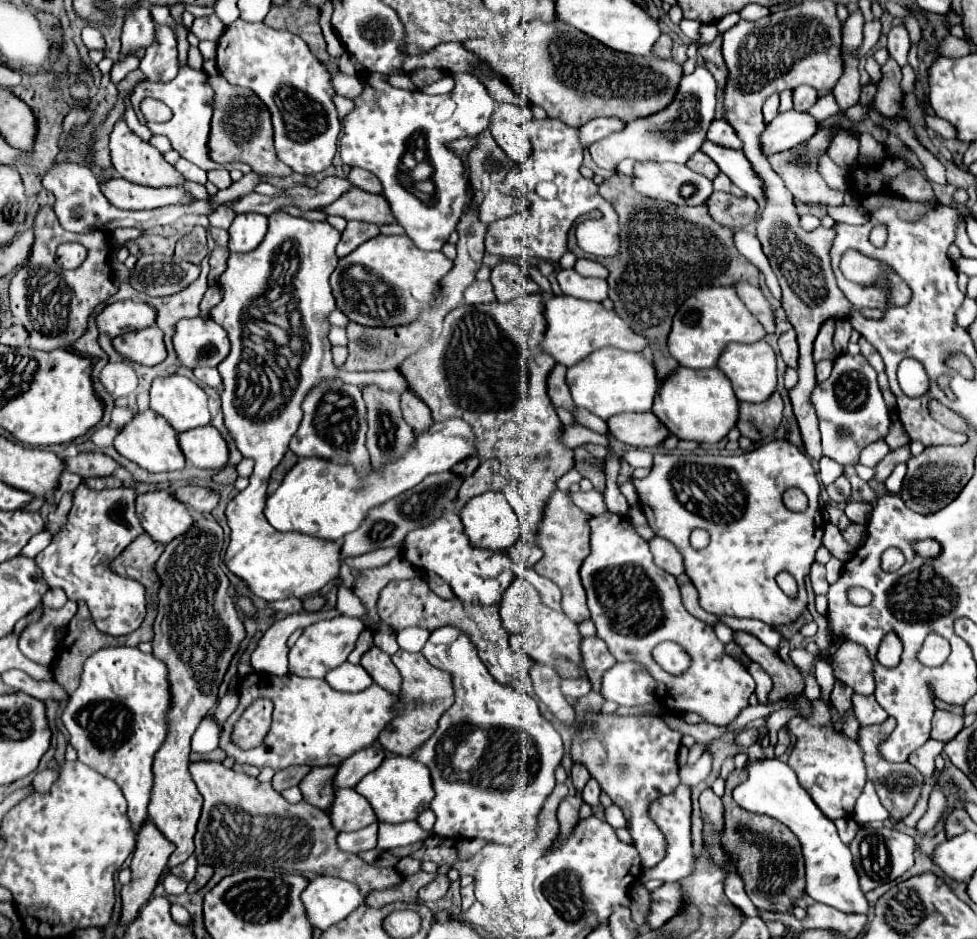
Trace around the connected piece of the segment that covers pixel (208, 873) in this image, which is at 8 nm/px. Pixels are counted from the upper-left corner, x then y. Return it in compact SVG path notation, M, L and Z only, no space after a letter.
M198 865L196 877L188 883L188 893L196 893L198 889L202 889L212 875L214 875L214 869L212 869L212 867L208 867L208 865Z

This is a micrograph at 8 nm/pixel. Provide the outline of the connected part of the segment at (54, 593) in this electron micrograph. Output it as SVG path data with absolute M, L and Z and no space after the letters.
M50 589L50 591L44 595L44 599L42 599L42 603L48 605L48 607L52 607L52 609L62 607L66 601L68 601L68 597L66 597L66 593L64 593L62 589Z

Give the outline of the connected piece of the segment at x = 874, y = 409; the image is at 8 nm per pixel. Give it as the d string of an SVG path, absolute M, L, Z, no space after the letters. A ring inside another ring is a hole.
M850 353L838 355L834 359L832 375L814 387L810 401L820 421L822 453L840 465L856 467L860 459L860 451L866 445L880 441L888 435L888 429L892 423L890 411L882 399L882 393L876 381L876 371L870 367L870 363L862 355L850 355ZM840 425L848 427L852 431L852 437L842 439L838 435Z

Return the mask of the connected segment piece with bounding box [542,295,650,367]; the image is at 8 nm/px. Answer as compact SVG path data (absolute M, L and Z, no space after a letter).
M558 295L546 301L546 321L548 331L544 337L544 349L566 367L576 365L578 361L586 359L592 351L598 351L602 347L618 347L624 351L642 351L650 345L648 337L636 333L630 323L620 319L616 311L606 311L602 303L576 299L568 295Z

